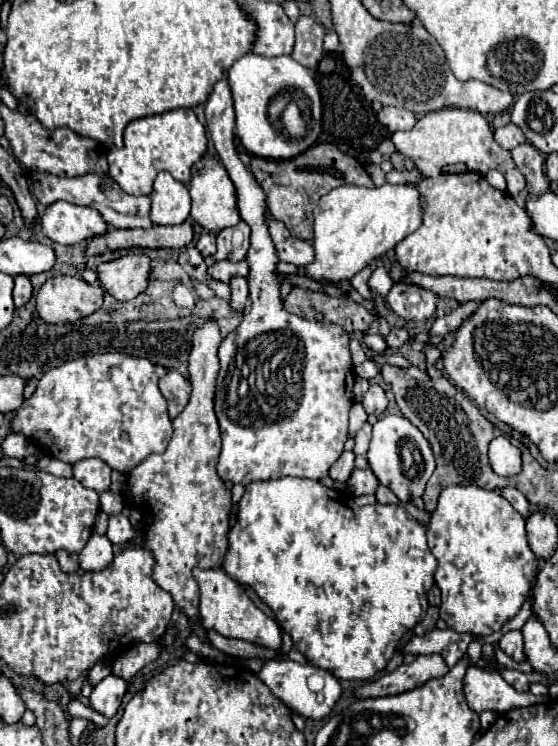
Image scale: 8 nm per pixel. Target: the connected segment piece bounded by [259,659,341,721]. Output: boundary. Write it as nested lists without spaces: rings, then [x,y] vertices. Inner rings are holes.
[[[281,659],[281,661],[267,661],[263,665],[263,669],[259,671],[259,679],[271,689],[271,693],[281,699],[293,713],[305,717],[305,719],[313,719],[313,721],[321,721],[323,717],[327,717],[331,713],[331,709],[335,707],[335,703],[339,701],[341,697],[341,685],[337,679],[329,679],[329,671],[323,671],[323,669],[317,669],[317,667],[311,667],[311,665],[301,665],[301,663],[295,663],[291,659]],[[317,673],[325,679],[325,687],[321,689],[321,693],[313,693],[309,687],[307,687],[307,679]]]

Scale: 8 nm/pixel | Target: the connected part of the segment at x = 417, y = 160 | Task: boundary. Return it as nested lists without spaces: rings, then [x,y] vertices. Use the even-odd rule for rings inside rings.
[[[439,109],[431,111],[425,117],[421,117],[411,131],[397,131],[393,133],[393,143],[399,153],[409,157],[415,167],[421,171],[423,177],[435,177],[441,175],[441,167],[451,165],[451,163],[465,163],[467,171],[475,171],[485,175],[491,169],[497,169],[505,175],[507,187],[511,197],[517,197],[525,189],[525,177],[517,169],[517,165],[511,159],[511,153],[497,145],[493,139],[493,129],[489,127],[487,119],[469,109]]]

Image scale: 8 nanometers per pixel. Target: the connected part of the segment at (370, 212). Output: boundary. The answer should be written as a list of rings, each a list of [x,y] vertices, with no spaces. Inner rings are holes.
[[[343,185],[321,197],[313,209],[313,249],[315,261],[303,265],[307,277],[315,281],[349,281],[355,273],[367,267],[377,257],[385,255],[409,233],[421,225],[421,205],[417,187],[389,185],[383,187],[357,187]]]

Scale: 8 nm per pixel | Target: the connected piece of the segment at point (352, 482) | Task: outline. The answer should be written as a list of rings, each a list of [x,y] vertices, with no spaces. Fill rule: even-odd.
[[[355,469],[347,481],[347,489],[353,495],[371,495],[379,487],[379,479],[371,469]]]

